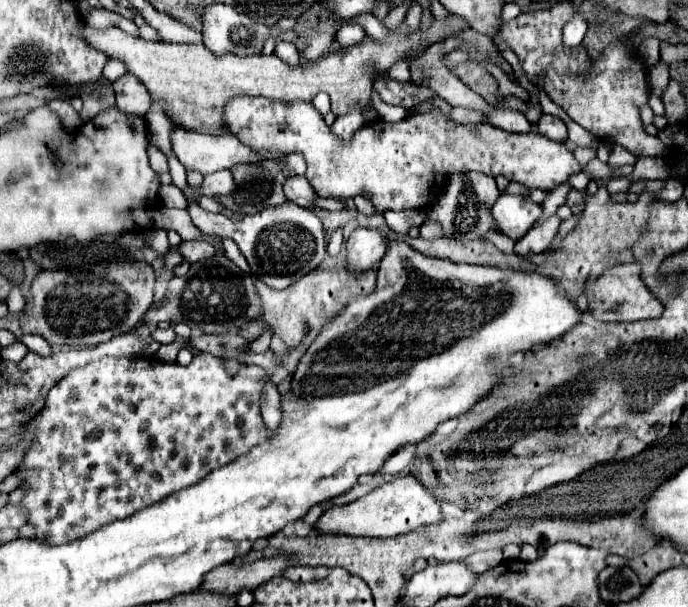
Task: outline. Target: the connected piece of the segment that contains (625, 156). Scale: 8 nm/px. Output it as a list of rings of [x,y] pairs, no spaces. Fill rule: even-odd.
[[[613,145],[611,147],[611,157],[609,157],[609,165],[633,165],[639,157],[631,151],[627,151],[625,147],[619,147],[619,145]]]

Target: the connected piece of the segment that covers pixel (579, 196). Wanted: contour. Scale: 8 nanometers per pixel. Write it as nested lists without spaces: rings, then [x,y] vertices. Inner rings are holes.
[[[573,189],[571,193],[569,193],[569,199],[567,199],[567,205],[571,207],[571,211],[575,213],[575,215],[581,215],[583,213],[583,209],[585,209],[585,195],[583,193],[579,193],[577,189]]]

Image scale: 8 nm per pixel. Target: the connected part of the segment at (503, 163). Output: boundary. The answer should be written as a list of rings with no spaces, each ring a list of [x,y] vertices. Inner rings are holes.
[[[237,95],[227,101],[223,119],[227,129],[261,159],[285,159],[291,153],[301,153],[307,161],[307,181],[319,197],[347,199],[363,195],[373,201],[377,211],[393,209],[421,209],[435,203],[439,193],[439,177],[465,171],[481,171],[485,175],[505,175],[509,181],[517,181],[527,189],[551,191],[553,187],[569,181],[571,175],[581,171],[579,161],[573,155],[573,145],[551,141],[535,131],[531,133],[507,133],[489,123],[467,123],[455,125],[441,111],[431,111],[425,115],[409,115],[397,123],[387,123],[377,119],[367,127],[361,127],[351,141],[341,141],[323,121],[323,115],[313,107],[313,103],[283,103],[277,99]]]

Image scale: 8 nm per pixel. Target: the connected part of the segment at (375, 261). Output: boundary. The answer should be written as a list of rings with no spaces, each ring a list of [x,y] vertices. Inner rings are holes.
[[[359,227],[347,239],[347,265],[353,271],[377,269],[387,251],[387,235],[379,229]]]

